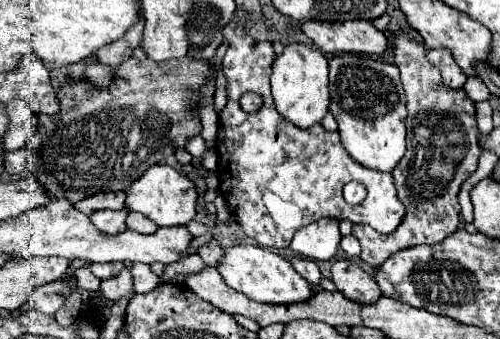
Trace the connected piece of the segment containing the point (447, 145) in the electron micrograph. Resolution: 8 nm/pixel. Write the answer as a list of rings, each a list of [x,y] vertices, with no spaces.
[[[407,33],[395,37],[395,65],[401,71],[407,95],[407,153],[397,171],[393,171],[399,199],[407,207],[401,227],[393,235],[379,235],[371,227],[353,225],[353,235],[361,241],[361,259],[379,267],[389,255],[415,245],[435,245],[457,231],[461,207],[457,193],[461,183],[477,171],[479,161],[479,127],[475,103],[465,91],[453,91],[443,85],[441,73],[425,59],[425,47]]]

